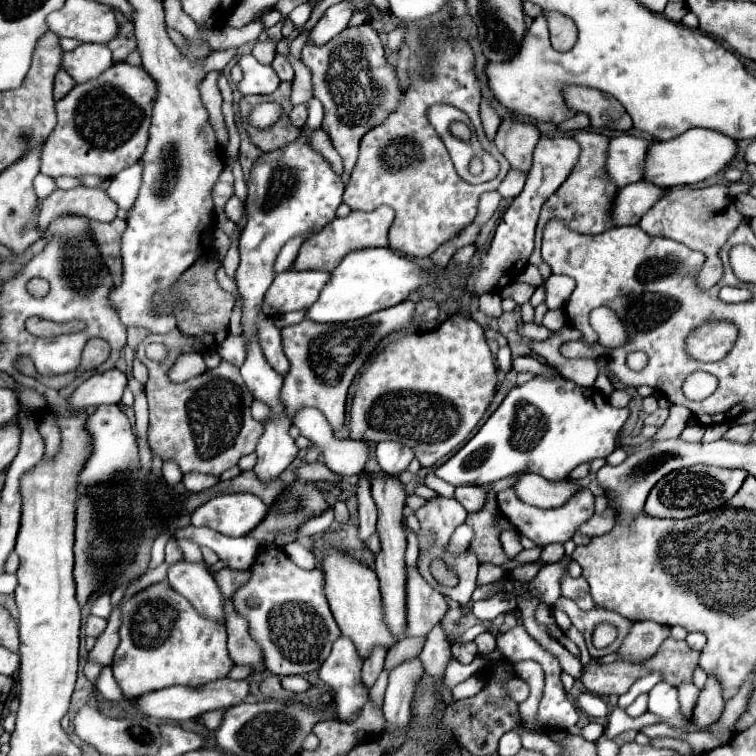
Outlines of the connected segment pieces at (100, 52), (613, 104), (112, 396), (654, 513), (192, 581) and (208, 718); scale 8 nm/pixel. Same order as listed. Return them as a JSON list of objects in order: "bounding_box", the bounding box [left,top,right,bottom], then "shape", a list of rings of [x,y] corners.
[{"bounding_box":[61,43,113,83],"shape":[[[81,43],[77,49],[65,51],[61,59],[61,67],[75,79],[75,83],[99,77],[111,65],[113,59],[107,45],[95,43]]]},{"bounding_box":[563,85,633,131],"shape":[[[567,85],[563,87],[563,99],[573,111],[587,113],[591,119],[591,127],[595,129],[609,127],[615,131],[629,131],[633,127],[625,107],[599,89]]]},{"bounding_box":[71,369,127,409],"shape":[[[119,369],[95,373],[75,389],[75,393],[71,395],[71,405],[81,409],[93,409],[99,405],[117,405],[121,403],[125,387],[127,377]]]},{"bounding_box":[645,465,747,519],"shape":[[[707,465],[679,469],[671,475],[665,475],[651,489],[645,503],[645,513],[657,519],[687,519],[691,515],[711,511],[715,507],[721,507],[727,499],[731,499],[743,485],[745,477],[747,471],[743,469],[721,469],[721,467],[707,467]]]},{"bounding_box":[167,559,223,619],"shape":[[[181,559],[169,567],[167,581],[185,599],[191,599],[193,607],[199,607],[201,615],[211,619],[223,619],[223,595],[203,563],[191,563],[187,559]]]},{"bounding_box":[201,709,227,731],"shape":[[[219,709],[219,711],[211,711],[211,713],[205,713],[205,715],[201,717],[203,725],[205,725],[209,731],[217,731],[219,723],[223,721],[223,715],[225,715],[225,711],[227,711],[227,709]]]}]

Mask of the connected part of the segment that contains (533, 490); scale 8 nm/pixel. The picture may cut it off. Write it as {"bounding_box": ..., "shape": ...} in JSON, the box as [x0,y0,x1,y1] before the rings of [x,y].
{"bounding_box":[513,473,579,509],"shape":[[[523,473],[513,489],[523,503],[551,509],[563,505],[579,489],[579,485],[575,481],[549,481],[535,473]]]}

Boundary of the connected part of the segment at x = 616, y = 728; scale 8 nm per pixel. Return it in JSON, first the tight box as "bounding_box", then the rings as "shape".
{"bounding_box":[606,708,661,739],"shape":[[[614,708],[612,711],[609,723],[607,727],[606,737],[607,739],[613,739],[620,733],[626,730],[636,730],[640,731],[643,727],[647,725],[654,725],[661,723],[661,719],[648,711],[637,718],[629,717],[625,710],[621,710],[619,708]]]}

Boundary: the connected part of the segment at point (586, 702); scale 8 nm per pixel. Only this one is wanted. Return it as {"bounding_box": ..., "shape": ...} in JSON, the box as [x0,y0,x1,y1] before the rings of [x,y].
{"bounding_box":[577,693,607,717],"shape":[[[581,693],[577,699],[581,711],[589,717],[605,717],[607,715],[607,705],[599,695],[585,695]]]}

